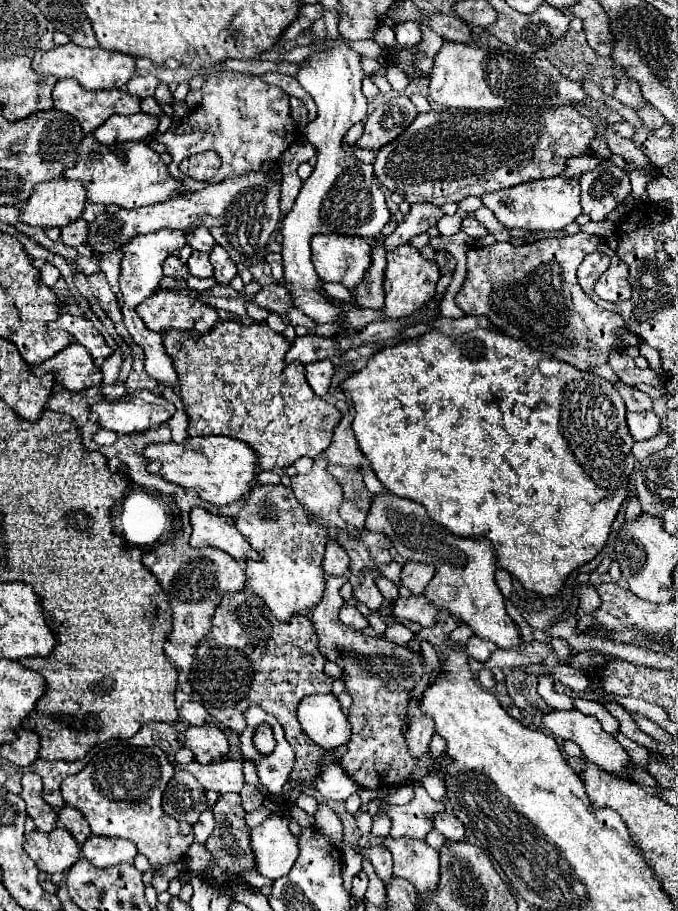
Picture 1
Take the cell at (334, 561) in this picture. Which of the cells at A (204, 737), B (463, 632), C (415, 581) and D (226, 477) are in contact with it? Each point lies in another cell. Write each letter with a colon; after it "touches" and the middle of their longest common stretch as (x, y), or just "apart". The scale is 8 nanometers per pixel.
A: apart
B: apart
C: apart
D: apart

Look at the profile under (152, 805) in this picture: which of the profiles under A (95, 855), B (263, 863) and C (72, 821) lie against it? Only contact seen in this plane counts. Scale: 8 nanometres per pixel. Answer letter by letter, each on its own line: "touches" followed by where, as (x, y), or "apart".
A: touches (118, 838)
B: apart
C: touches (83, 816)

